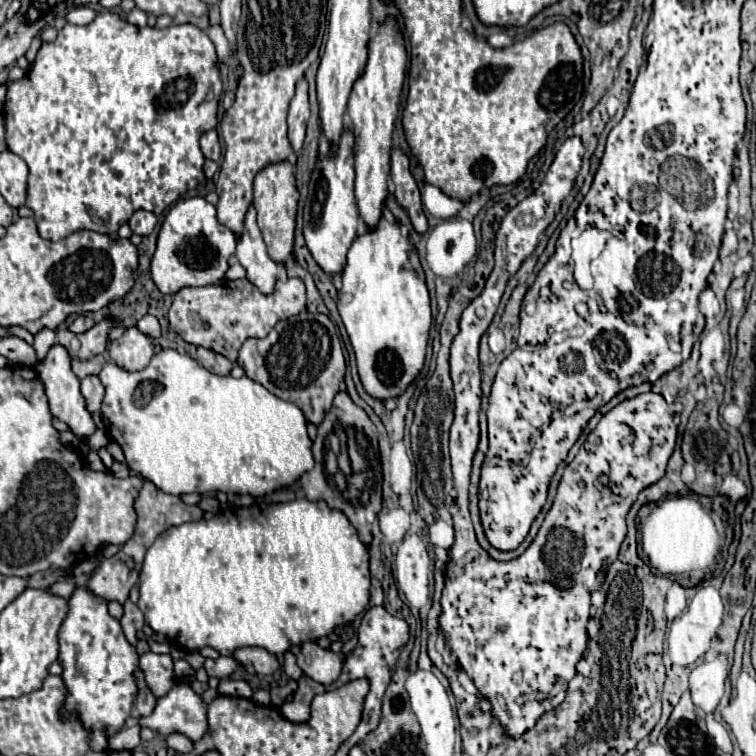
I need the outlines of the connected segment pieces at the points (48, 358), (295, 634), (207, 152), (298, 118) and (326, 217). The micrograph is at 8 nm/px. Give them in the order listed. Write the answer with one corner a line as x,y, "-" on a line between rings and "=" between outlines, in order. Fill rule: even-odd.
54,344
48,354
36,364
36,370
38,370
38,376
42,378
44,382
44,388
46,388
46,396
48,396
48,404
50,404
50,410
52,414
58,418
58,420
64,420
70,430
80,438
80,450
82,454
88,454
88,448
84,444
84,440
96,432
96,424
90,416
90,412
86,410
86,402
84,402
84,396
80,394
80,382
78,378
74,376
74,372
70,370
70,354
68,350
62,346
62,344
=
298,498
286,504
258,502
248,508
234,508
220,512
212,518
202,518
200,522
186,522
180,526
172,526
166,532
162,532
146,552
138,586
140,586
138,608
144,612
146,624
154,632
164,634
170,640
170,644
176,644
186,650
200,650
204,646
210,646
218,650
222,656
230,656
234,650
244,646
260,646
272,654
282,654
292,646
302,644
304,640
318,640
320,636
328,636
336,626
352,622
354,616
368,606
368,592
370,592
368,548
360,542
348,518
342,512
328,508
324,502
310,502
306,498
=
208,130
202,134
200,138
200,148
202,148
202,154
214,162
220,160
220,142
218,142
218,134
216,130
=
306,78
298,80
296,84
296,94
290,102
288,110
288,138
294,148
294,152
300,152
304,144
304,132
306,132
306,122
310,118
310,108
308,108
308,82
=
344,132
336,154
316,160
310,192
304,208
304,238
316,264
328,274
340,274
346,264
346,252
358,236
358,208
354,196
354,136

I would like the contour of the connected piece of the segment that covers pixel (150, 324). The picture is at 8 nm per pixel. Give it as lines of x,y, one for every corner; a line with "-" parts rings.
146,314
142,320
138,320
138,330
144,332
146,336
150,336
150,338
160,336
160,324
158,324
156,316
150,316
150,314

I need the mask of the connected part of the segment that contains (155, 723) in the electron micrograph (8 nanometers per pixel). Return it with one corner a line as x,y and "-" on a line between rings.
176,684
166,696
158,698
158,704
150,716
140,718
138,723
136,719
131,716
125,727
140,724
160,730
164,736
170,732
182,732
192,742
200,740
200,736
208,730
206,704
188,684

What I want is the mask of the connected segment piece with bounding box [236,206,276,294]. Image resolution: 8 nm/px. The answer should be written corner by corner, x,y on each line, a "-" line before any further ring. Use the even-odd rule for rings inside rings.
252,206
246,214
246,226
236,248
236,258
246,270
246,280
250,280
262,294
270,294
274,290
276,262
266,254
266,244
256,224
256,210

